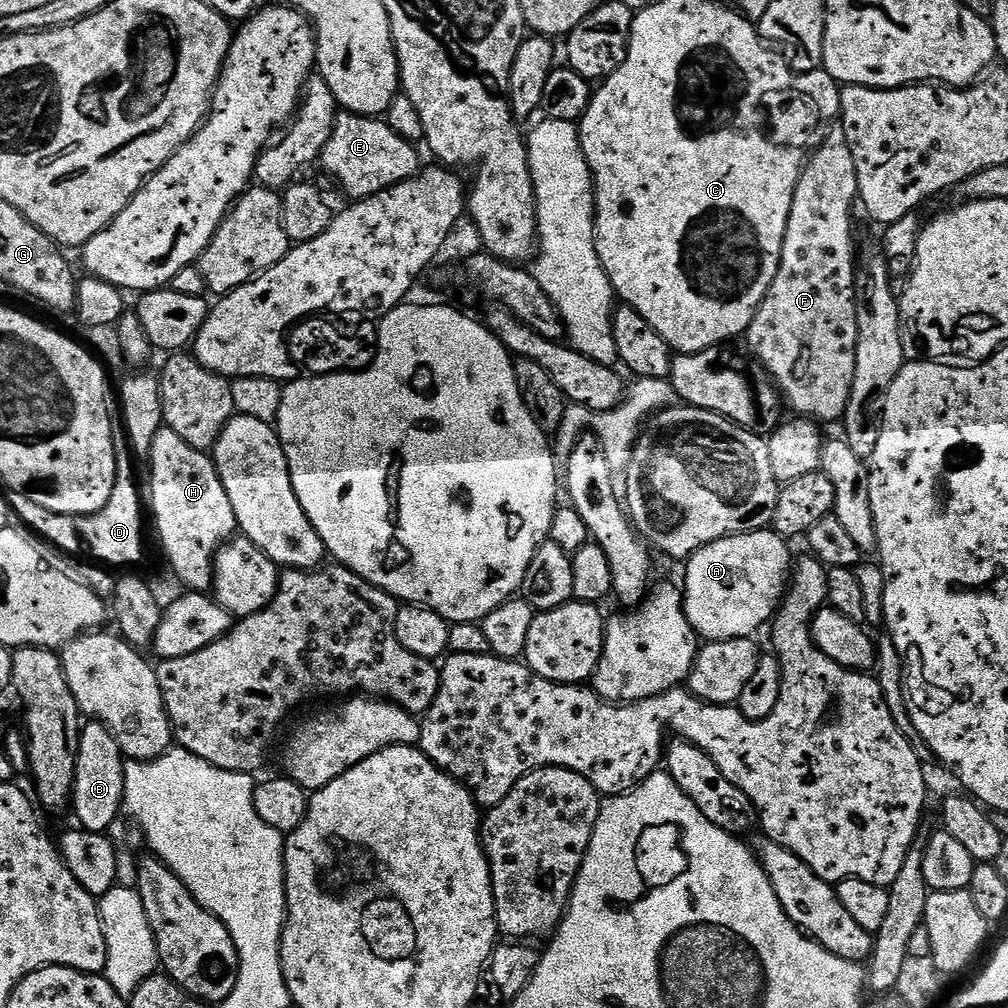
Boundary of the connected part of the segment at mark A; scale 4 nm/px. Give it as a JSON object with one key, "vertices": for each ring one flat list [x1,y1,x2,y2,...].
{"vertices":[[775,530,747,532,710,542,689,556,684,568,684,613,697,637,705,641,747,640,775,617,788,587,794,556,788,553,789,541]]}

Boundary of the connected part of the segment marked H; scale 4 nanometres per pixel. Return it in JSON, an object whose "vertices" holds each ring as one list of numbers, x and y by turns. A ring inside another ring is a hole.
{"vertices":[[166,426,154,434,154,446,150,446,146,464,152,467,152,516,156,519,156,532,160,535,164,556,173,574,185,584,185,589,207,593,212,587,212,566,217,552,238,532,234,506,230,506,230,498,226,494,226,486,222,486,222,478,218,478,216,464,208,452,194,450,190,442,182,442,182,438]]}

